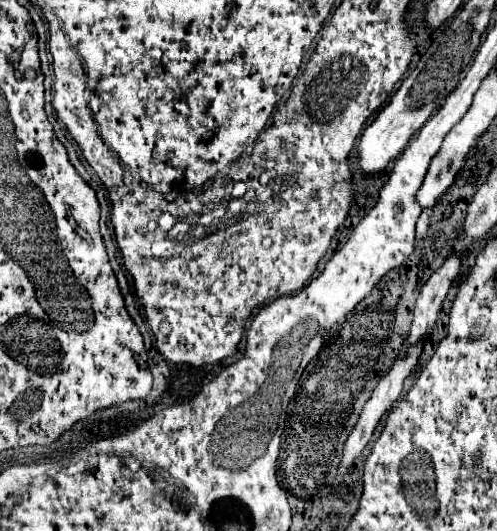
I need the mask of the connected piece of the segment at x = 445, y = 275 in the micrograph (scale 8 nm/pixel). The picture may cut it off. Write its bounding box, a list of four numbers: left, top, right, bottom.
[399,253,461,355]

